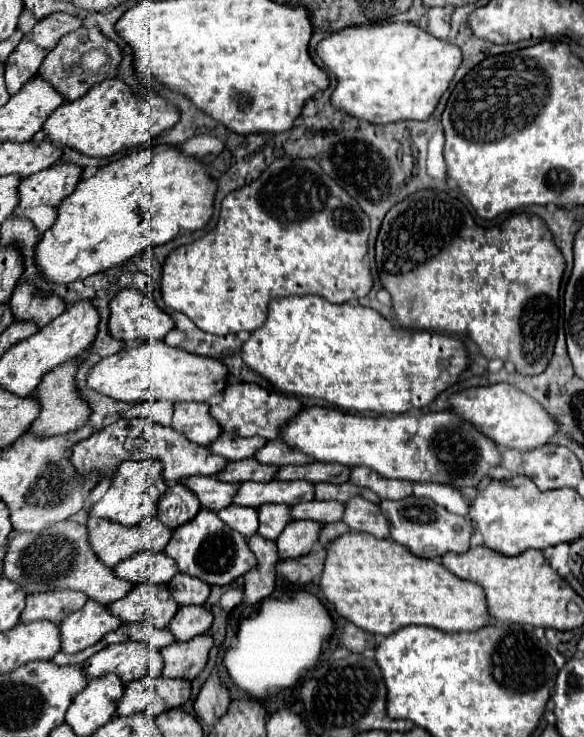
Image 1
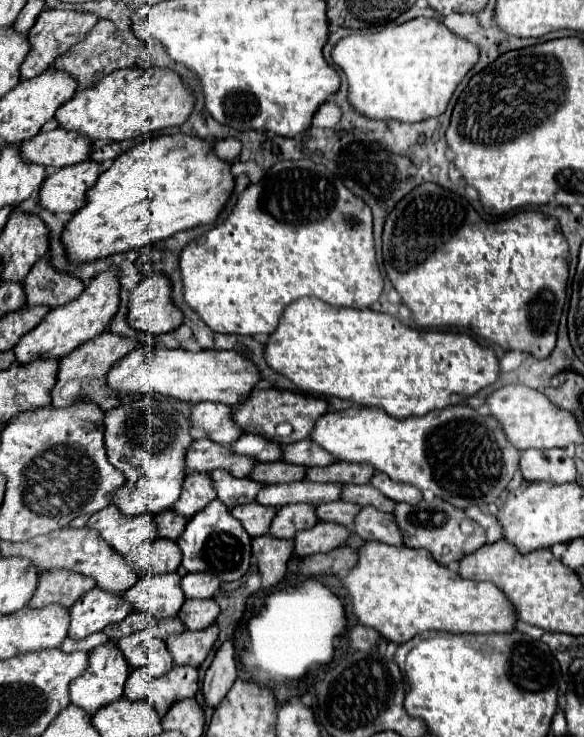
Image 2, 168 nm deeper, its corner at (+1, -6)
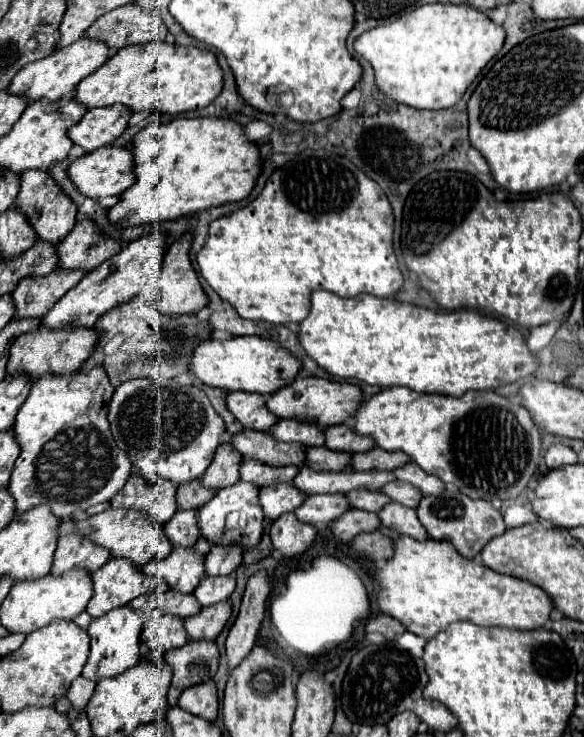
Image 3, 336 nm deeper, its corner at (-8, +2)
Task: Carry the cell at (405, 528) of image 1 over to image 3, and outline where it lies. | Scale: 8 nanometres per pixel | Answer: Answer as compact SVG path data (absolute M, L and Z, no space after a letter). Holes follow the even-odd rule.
M446 491L442 495L442 499L428 495L420 501L420 507L416 509L416 513L418 513L418 519L422 521L422 525L428 529L432 539L450 541L458 549L458 553L468 559L476 559L492 537L502 535L506 531L502 513L498 509L494 509L490 501L470 499L460 491ZM440 501L442 501L442 507L440 507Z

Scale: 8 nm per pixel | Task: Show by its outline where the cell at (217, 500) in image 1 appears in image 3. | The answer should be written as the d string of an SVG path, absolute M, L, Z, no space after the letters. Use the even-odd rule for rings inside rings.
M244 461L240 467L240 479L242 481L250 481L256 483L260 487L272 485L272 483L282 483L282 481L292 481L298 473L298 467L288 465L288 467L280 467L280 469L272 469L272 465L264 465L262 461Z

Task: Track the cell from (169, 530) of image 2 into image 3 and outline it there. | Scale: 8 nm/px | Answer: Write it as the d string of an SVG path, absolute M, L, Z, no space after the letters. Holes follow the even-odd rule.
M200 479L190 481L188 485L180 485L176 499L178 499L178 509L200 509L210 497L214 495L214 489L204 489L200 485Z

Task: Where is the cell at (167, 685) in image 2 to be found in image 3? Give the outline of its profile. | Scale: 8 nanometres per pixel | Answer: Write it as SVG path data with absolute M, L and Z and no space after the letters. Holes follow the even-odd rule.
M190 641L180 649L170 649L166 653L166 661L172 667L172 685L168 691L170 707L178 705L178 697L186 687L192 687L200 681L208 681L216 675L220 663L220 651L214 641ZM196 667L206 669L206 675L200 675ZM192 671L194 677L192 677Z

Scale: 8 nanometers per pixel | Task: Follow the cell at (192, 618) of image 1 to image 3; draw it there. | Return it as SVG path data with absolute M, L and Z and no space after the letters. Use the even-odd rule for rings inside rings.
M230 573L228 577L208 577L204 575L198 589L194 591L196 599L200 601L202 607L208 607L208 605L214 605L218 601L224 601L232 595L236 587L236 577L234 573Z

